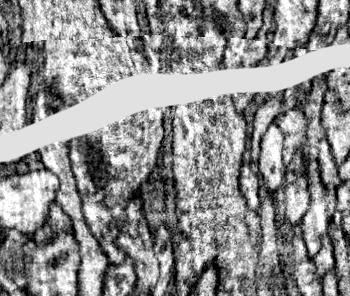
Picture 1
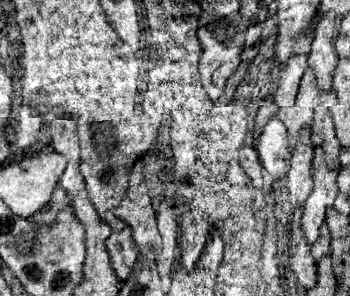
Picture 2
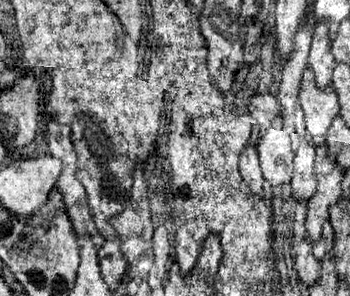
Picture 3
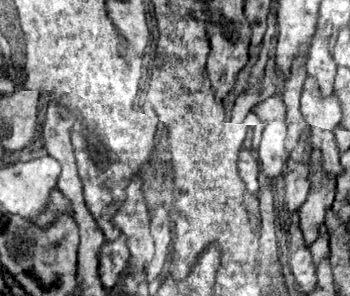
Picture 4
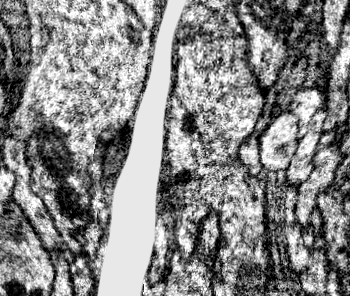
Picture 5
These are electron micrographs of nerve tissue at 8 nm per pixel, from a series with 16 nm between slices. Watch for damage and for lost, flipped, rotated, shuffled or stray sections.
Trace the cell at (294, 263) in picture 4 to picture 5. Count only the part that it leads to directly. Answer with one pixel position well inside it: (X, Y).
(299, 256)

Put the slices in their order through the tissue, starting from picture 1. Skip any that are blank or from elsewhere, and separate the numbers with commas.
1, 4, 2, 3, 5

